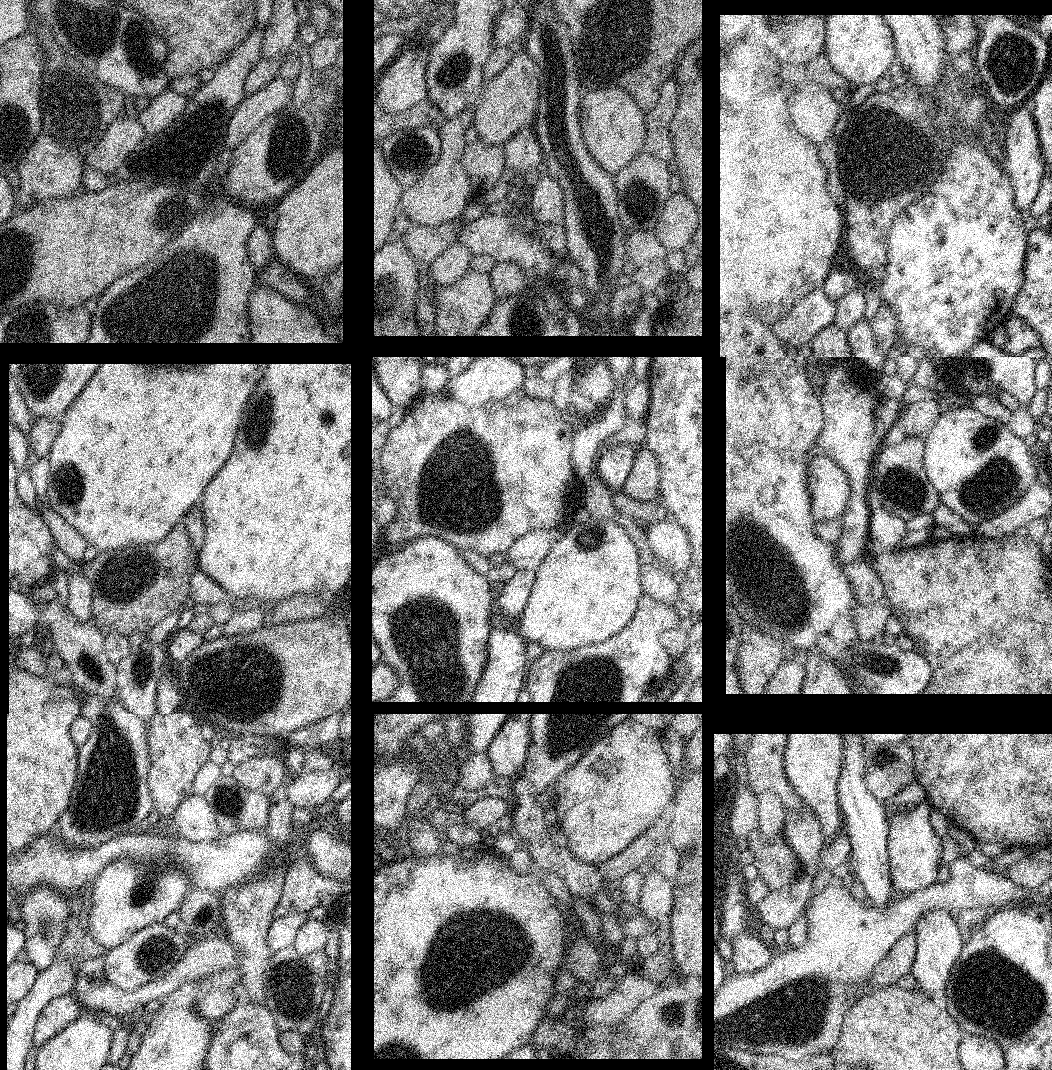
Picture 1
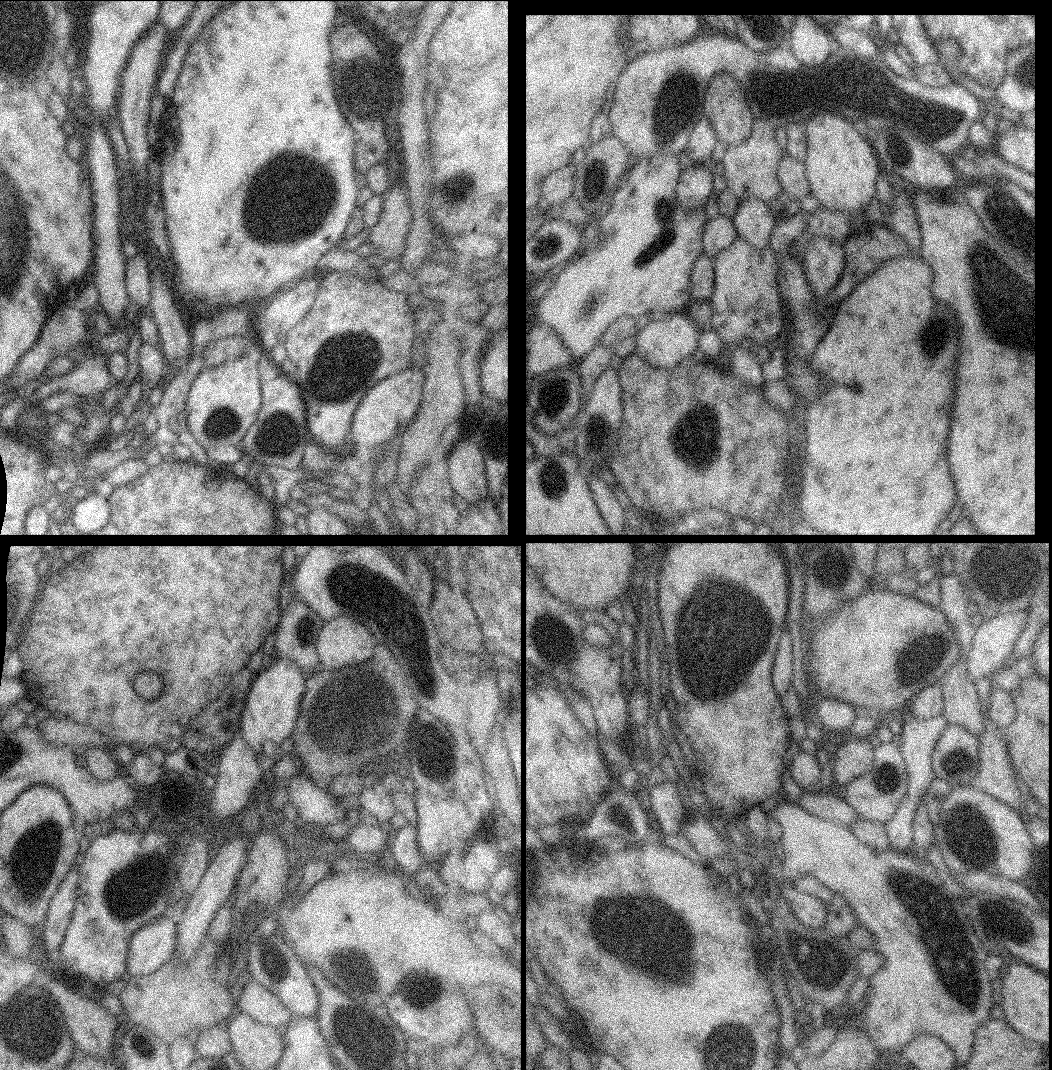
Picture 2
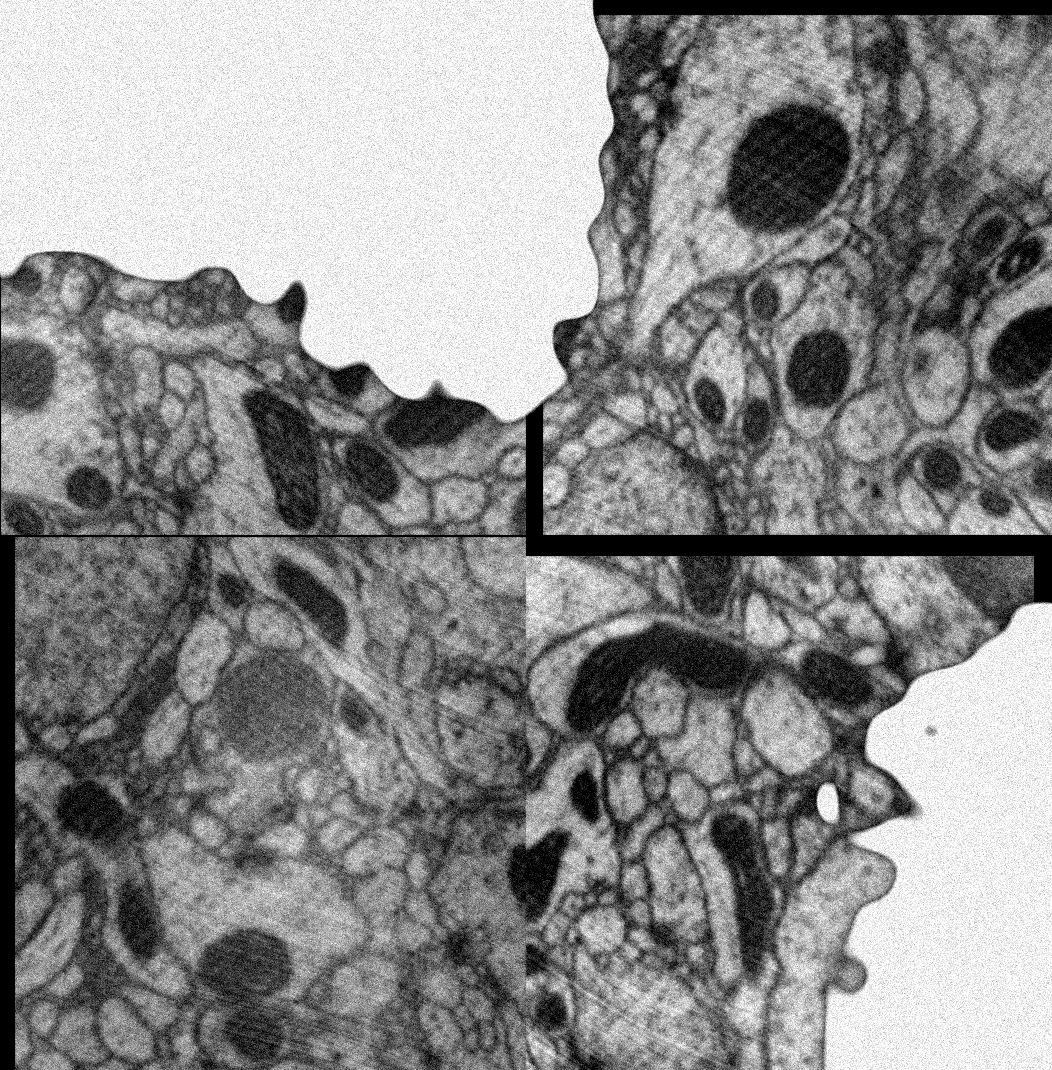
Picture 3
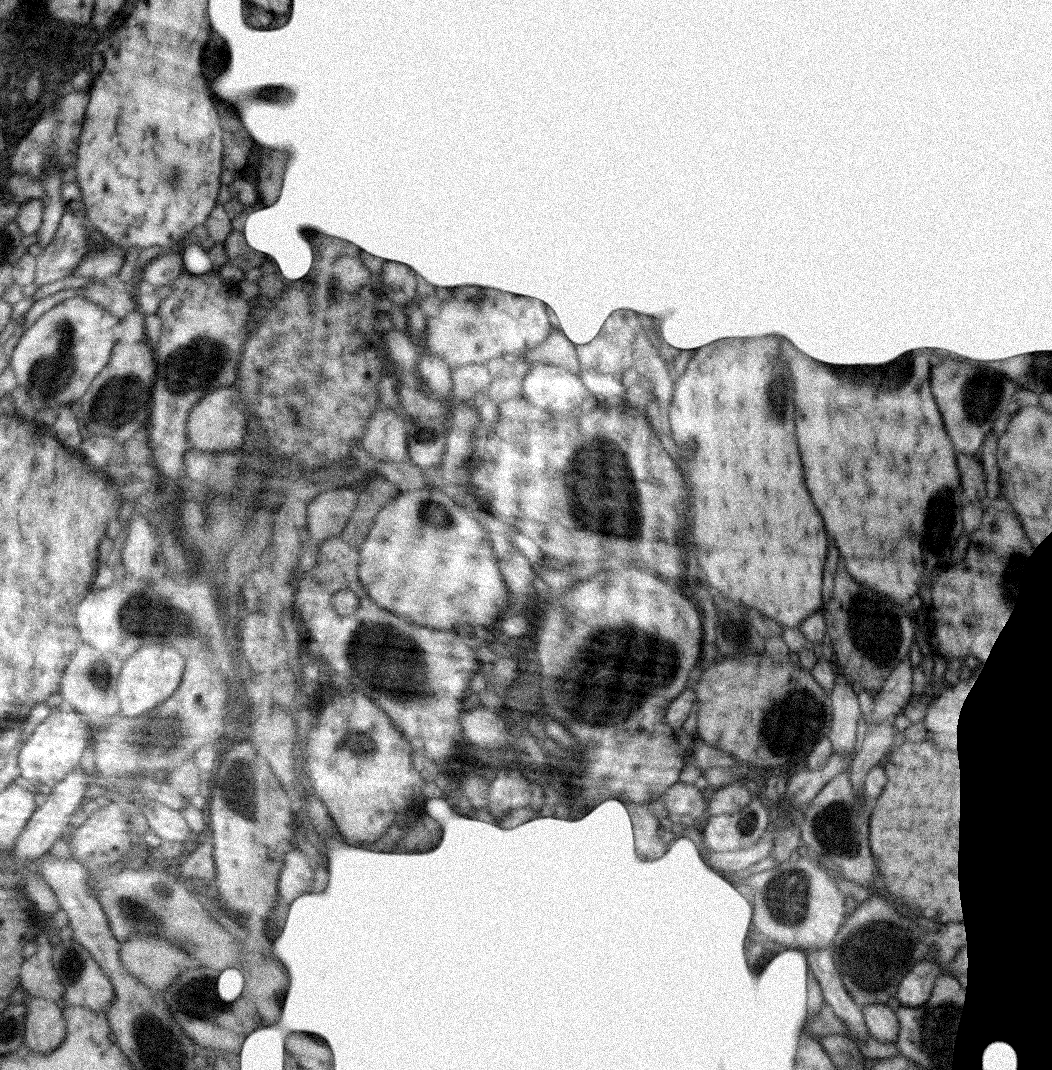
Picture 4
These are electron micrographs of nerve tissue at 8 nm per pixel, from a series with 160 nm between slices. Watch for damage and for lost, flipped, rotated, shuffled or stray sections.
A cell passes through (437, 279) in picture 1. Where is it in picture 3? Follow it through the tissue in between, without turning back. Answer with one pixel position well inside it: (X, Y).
(690, 798)

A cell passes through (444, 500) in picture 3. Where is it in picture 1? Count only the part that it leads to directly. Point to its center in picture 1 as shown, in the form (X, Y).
(14, 982)

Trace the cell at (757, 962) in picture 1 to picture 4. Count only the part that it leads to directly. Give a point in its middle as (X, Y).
(199, 866)

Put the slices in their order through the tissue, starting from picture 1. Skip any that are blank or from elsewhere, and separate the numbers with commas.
1, 4, 2, 3

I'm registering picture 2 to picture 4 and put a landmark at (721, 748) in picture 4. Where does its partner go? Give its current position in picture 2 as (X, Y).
(825, 705)

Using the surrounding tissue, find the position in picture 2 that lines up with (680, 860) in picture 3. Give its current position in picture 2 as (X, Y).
(749, 273)

